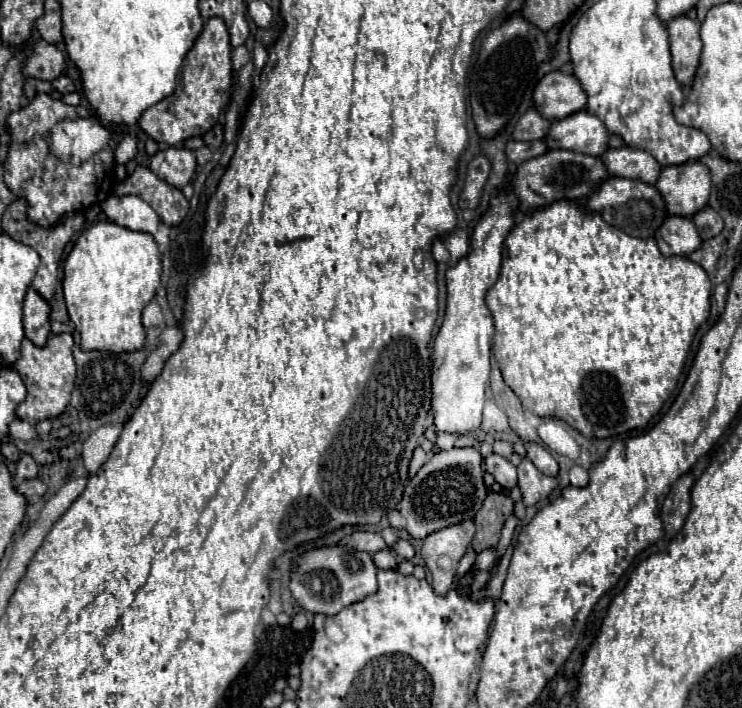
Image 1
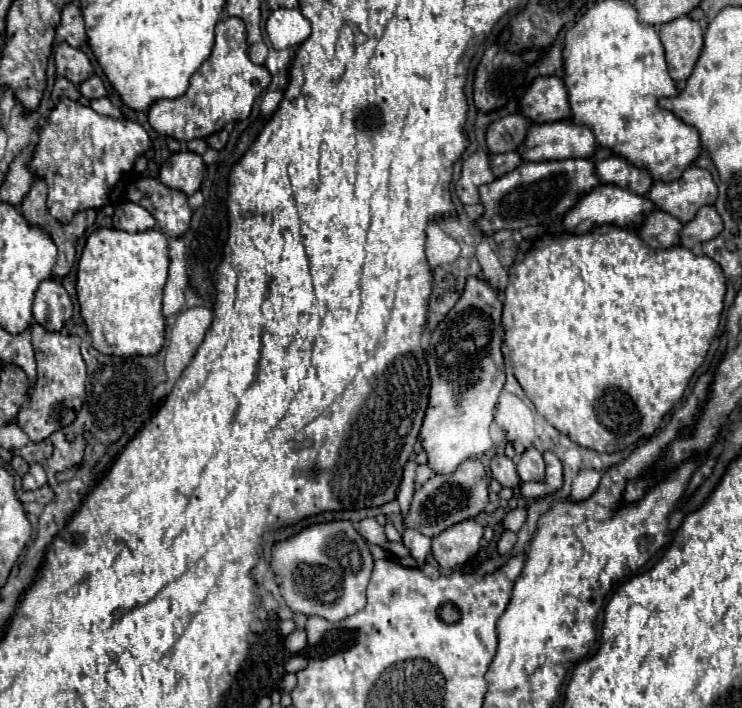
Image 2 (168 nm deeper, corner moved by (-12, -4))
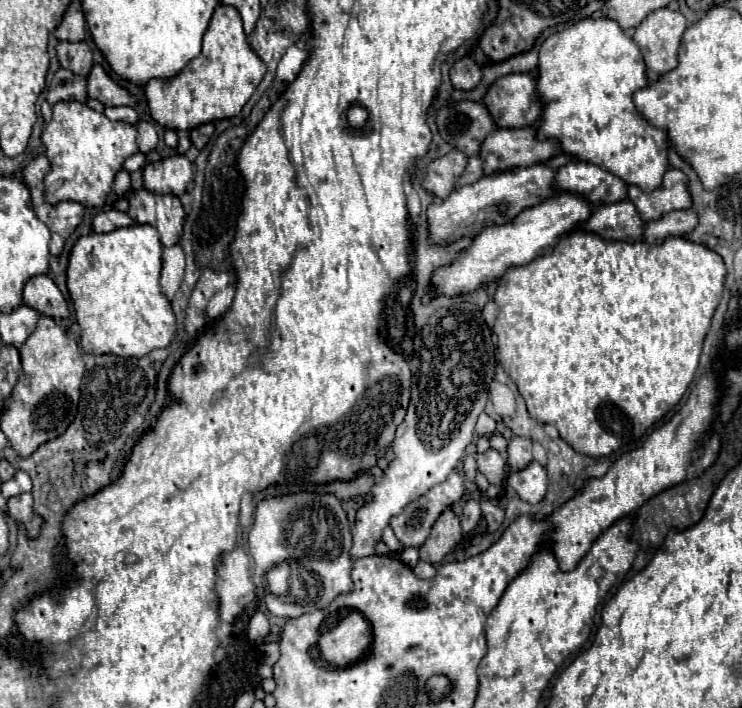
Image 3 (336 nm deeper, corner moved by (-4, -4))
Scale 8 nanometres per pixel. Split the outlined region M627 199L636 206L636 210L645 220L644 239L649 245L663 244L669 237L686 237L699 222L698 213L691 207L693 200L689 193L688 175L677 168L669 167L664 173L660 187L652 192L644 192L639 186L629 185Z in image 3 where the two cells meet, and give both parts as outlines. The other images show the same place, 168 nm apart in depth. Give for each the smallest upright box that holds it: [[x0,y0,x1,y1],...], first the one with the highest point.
[[627,167,691,223],[644,207,698,245]]

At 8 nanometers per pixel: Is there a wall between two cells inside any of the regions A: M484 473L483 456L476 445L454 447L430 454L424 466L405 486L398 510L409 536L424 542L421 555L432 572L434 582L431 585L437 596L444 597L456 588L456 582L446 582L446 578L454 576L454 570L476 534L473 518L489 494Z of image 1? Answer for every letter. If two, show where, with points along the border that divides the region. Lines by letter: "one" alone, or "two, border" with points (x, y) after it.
A: two, border (472, 520), (464, 519), (442, 529), (432, 531), (423, 540)

